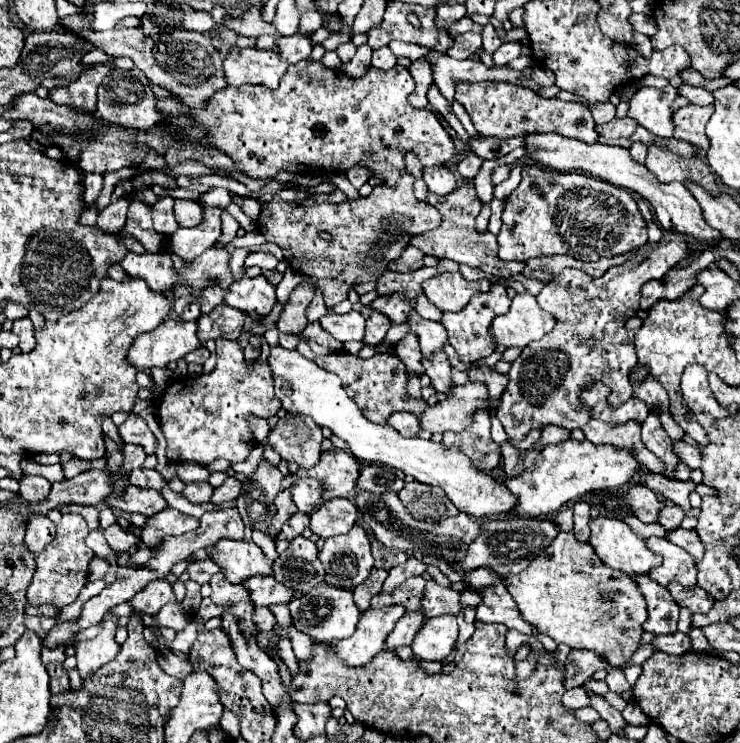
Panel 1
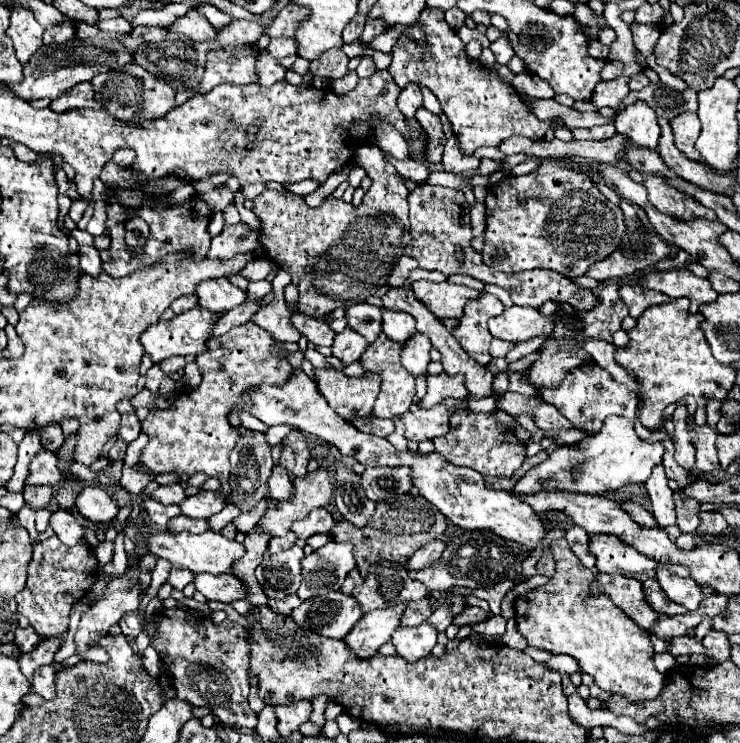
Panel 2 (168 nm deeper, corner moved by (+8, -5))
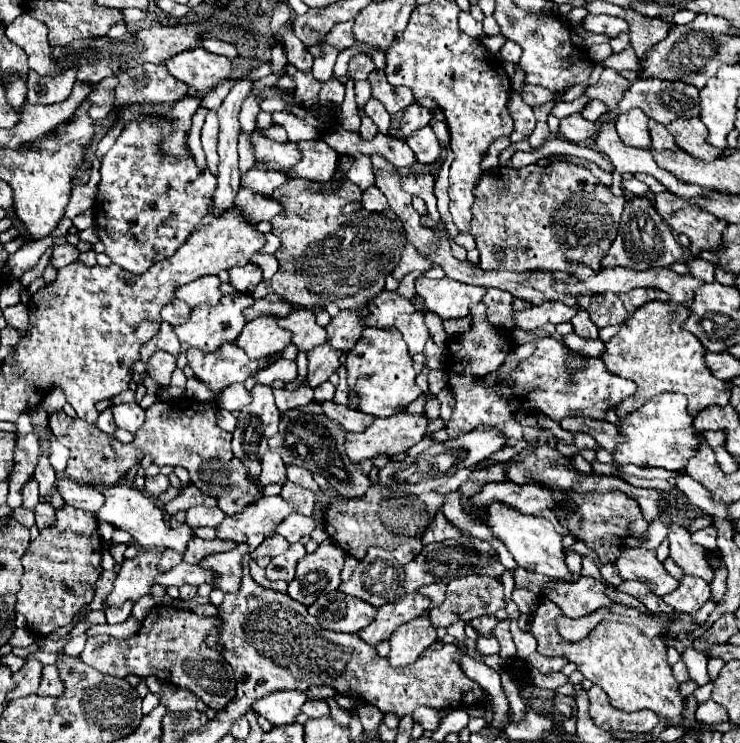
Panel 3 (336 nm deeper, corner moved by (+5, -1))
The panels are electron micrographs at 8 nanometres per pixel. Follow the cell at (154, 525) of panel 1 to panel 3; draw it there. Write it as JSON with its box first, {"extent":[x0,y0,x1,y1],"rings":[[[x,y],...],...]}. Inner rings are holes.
{"extent":[187,506,225,528],"rings":[[[195,506],[191,510],[187,510],[187,524],[191,528],[199,528],[199,526],[219,526],[219,522],[223,522],[225,514],[215,506],[215,508],[207,508],[207,506]]]}

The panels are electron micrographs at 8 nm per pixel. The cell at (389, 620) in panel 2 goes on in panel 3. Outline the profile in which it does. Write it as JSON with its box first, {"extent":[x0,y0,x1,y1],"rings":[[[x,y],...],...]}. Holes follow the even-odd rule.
{"extent":[357,592,429,646],"rings":[[[417,592],[406,593],[395,604],[385,604],[385,606],[377,608],[375,620],[357,634],[369,646],[375,646],[381,640],[391,638],[391,634],[395,632],[397,626],[421,616],[427,608],[429,608],[429,598],[425,598]]]}

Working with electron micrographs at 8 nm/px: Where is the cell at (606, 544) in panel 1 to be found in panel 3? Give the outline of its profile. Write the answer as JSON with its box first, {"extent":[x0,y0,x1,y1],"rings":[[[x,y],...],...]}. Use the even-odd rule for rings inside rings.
{"extent":[613,548,677,596],"rings":[[[629,548],[619,554],[613,564],[623,580],[643,580],[657,596],[665,596],[677,588],[677,580],[663,568],[655,552],[645,548]]]}

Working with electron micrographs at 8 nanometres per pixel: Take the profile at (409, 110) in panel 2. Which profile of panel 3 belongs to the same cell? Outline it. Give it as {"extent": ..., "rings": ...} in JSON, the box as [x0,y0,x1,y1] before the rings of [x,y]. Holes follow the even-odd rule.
{"extent":[401,102,429,136],"rings":[[[417,102],[407,106],[407,110],[403,112],[403,118],[401,118],[401,130],[405,136],[409,136],[411,132],[415,132],[427,124],[429,124],[429,110],[427,108],[419,106]]]}

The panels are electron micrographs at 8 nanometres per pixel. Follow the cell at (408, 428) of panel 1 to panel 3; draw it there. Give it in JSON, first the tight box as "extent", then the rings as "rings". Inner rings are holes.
{"extent":[323,400,375,432],"rings":[[[331,400],[329,402],[323,402],[323,412],[329,418],[337,420],[347,432],[365,430],[375,420],[373,414],[363,414],[361,410],[355,410],[355,408],[349,408],[349,406],[341,406],[341,404],[335,404]]]}

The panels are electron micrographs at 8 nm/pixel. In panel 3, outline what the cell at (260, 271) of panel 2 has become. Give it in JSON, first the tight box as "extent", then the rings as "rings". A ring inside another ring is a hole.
{"extent":[229,264,263,294],"rings":[[[257,264],[231,268],[229,274],[231,274],[231,284],[243,294],[251,294],[253,288],[263,280],[263,272],[261,272],[261,268]]]}

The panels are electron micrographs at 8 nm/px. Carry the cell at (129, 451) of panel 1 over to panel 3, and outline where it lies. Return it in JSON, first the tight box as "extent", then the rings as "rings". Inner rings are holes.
{"extent":[97,408,117,437],"rings":[[[107,408],[105,412],[99,414],[99,418],[97,418],[97,426],[99,426],[105,434],[109,434],[109,436],[113,437],[115,430],[117,430],[117,426],[115,426],[115,422],[113,422],[113,414],[111,414],[109,408]]]}

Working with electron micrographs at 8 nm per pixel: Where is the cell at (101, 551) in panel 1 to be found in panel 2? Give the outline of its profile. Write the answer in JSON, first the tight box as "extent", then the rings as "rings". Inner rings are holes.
{"extent":[50,510,86,546],"rings":[[[56,510],[50,516],[50,526],[58,540],[66,546],[74,546],[76,542],[86,542],[84,540],[84,528],[82,524],[66,510]]]}

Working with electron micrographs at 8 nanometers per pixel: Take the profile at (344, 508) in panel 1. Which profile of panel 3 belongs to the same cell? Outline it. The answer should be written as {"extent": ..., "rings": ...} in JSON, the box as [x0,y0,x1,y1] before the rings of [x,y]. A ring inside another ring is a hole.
{"extent":[277,514,317,544],"rings":[[[291,514],[287,516],[279,526],[277,526],[277,534],[281,534],[283,538],[287,538],[291,544],[299,542],[301,536],[311,534],[317,528],[317,518],[315,516],[305,516],[305,514]]]}

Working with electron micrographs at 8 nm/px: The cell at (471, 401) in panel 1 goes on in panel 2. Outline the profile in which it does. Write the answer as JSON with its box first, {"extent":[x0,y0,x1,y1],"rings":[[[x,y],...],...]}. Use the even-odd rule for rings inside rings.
{"extent":[400,404,450,442],"rings":[[[436,404],[430,410],[420,408],[416,412],[400,414],[406,440],[416,440],[416,442],[444,436],[448,432],[448,418],[450,418],[448,410],[442,404]]]}

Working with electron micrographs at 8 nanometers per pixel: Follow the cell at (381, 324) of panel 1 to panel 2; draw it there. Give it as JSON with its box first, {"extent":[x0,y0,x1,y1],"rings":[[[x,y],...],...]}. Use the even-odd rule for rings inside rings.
{"extent":[332,330,368,366],"rings":[[[344,330],[340,334],[336,334],[334,344],[332,344],[332,356],[336,356],[344,366],[356,362],[364,350],[364,346],[368,346],[368,342],[364,342],[364,338],[360,338],[360,334],[356,334],[354,330]]]}

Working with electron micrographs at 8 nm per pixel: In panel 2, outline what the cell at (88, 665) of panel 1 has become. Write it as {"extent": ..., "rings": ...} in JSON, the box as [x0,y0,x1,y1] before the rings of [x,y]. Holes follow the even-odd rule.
{"extent":[76,584,140,652],"rings":[[[134,584],[128,592],[104,594],[80,620],[76,630],[76,652],[88,650],[90,640],[98,640],[108,634],[108,628],[116,624],[126,612],[134,612],[140,606],[140,584]]]}

